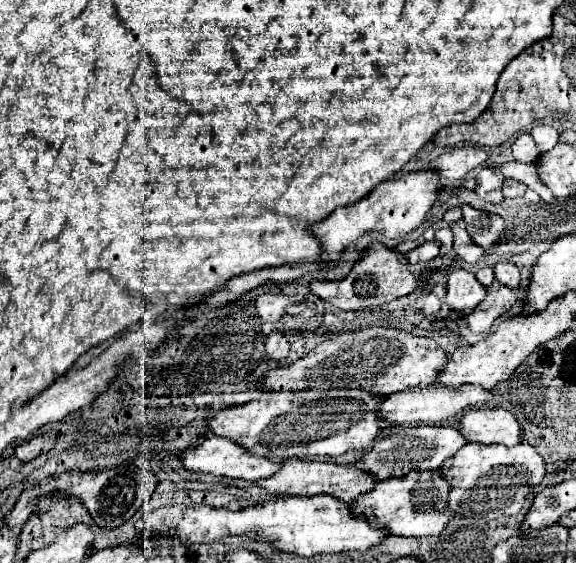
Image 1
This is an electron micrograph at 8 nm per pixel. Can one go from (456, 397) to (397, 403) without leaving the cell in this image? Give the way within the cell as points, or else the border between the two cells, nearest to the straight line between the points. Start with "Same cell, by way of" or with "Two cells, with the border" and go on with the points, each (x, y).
Same cell, by way of (428, 403)

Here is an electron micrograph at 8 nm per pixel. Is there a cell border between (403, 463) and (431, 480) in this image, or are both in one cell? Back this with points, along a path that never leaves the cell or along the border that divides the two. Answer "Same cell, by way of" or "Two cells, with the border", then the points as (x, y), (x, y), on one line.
Two cells, with the border (376, 481), (382, 482), (389, 480), (389, 478), (402, 478), (412, 471), (440, 469)

